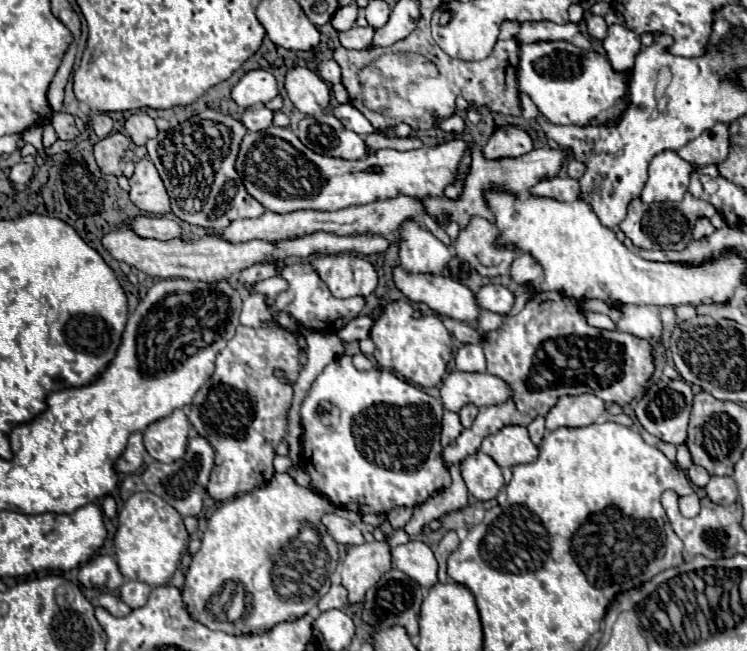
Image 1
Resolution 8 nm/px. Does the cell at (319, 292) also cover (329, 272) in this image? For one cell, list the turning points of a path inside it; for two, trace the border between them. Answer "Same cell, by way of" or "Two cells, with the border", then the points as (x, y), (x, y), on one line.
Two cells, with the border (308, 261), (309, 265), (315, 269), (318, 276), (328, 285), (330, 292), (336, 298), (344, 299), (361, 296), (365, 299)

